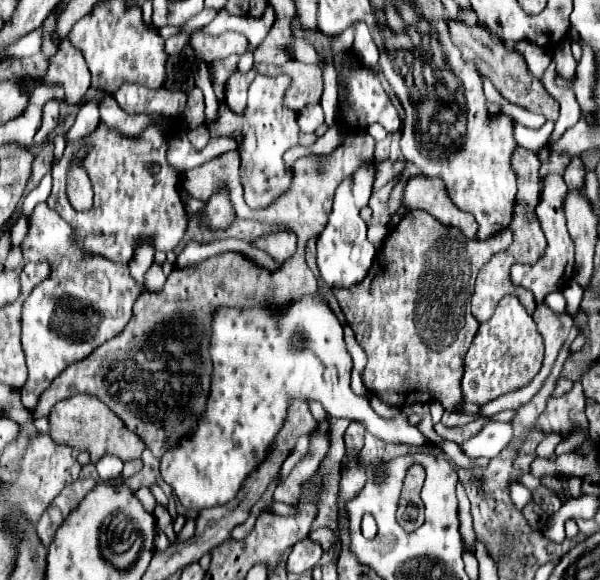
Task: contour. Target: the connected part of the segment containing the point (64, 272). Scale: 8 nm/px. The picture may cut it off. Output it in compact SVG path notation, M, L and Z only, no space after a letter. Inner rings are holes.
M37 204L31 212L21 252L23 262L19 268L29 262L49 262L51 266L49 278L35 286L21 312L21 340L29 368L21 400L25 408L31 408L65 366L87 358L91 350L115 338L125 328L143 288L135 282L127 264L111 262L101 254L87 254L73 240L73 228L47 204Z

